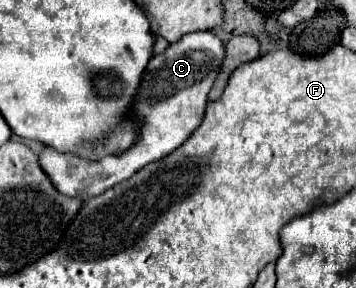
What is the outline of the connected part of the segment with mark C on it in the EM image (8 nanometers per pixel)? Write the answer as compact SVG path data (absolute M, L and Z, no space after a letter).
M206 30L182 36L162 54L152 56L142 74L140 88L128 112L128 120L132 124L136 124L138 120L138 136L128 150L98 160L86 160L76 152L60 154L50 146L44 146L38 156L40 168L46 172L46 176L60 194L74 198L94 198L108 188L128 180L146 164L166 158L198 128L208 102L208 92L220 72L222 58L224 46L216 38L216 34Z

